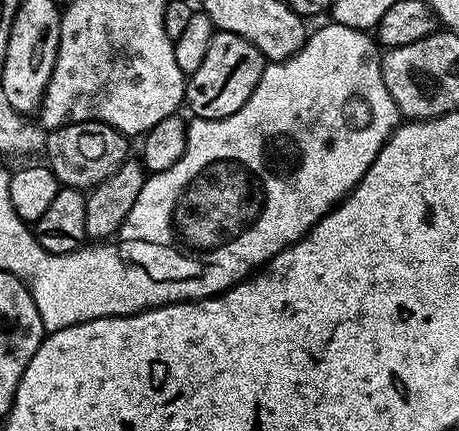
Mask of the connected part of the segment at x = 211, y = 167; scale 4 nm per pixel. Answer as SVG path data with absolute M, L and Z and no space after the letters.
M331 22L325 24L325 28L320 28L317 32L315 29L315 31L309 35L308 41L305 42L305 44L301 46L301 48L298 49L288 60L278 60L275 62L265 63L262 78L258 82L258 86L254 90L254 94L250 94L250 98L242 106L242 110L238 110L234 114L230 114L221 120L193 119L191 123L189 123L186 154L182 154L182 158L178 162L174 162L174 166L170 166L170 170L151 173L151 175L145 179L144 185L142 186L142 194L138 194L138 202L134 202L134 210L130 210L130 214L126 218L126 222L120 227L118 238L113 239L111 242L92 242L87 246L80 248L77 252L67 252L66 254L59 256L53 252L47 252L47 250L41 246L38 241L36 241L35 231L30 230L25 233L22 242L24 262L20 265L18 272L21 277L26 278L26 283L32 290L32 297L38 306L38 314L42 318L42 326L44 327L45 333L57 332L66 326L81 324L87 320L97 320L98 318L106 318L107 316L132 316L136 312L144 311L146 308L161 308L163 304L178 304L182 300L207 300L210 296L219 296L220 293L226 291L226 289L233 288L236 284L247 280L249 276L263 268L269 260L273 260L283 248L288 248L294 242L301 240L303 236L308 233L309 228L316 225L316 223L320 221L327 212L331 212L333 208L337 207L340 201L343 200L353 188L355 188L356 183L366 174L366 170L370 170L370 166L374 162L374 158L378 155L378 153L380 153L384 143L386 143L386 141L388 141L392 136L392 133L396 131L398 125L401 123L402 117L398 110L398 106L394 102L394 98L390 98L390 90L386 90L386 82L382 82L382 66L380 65L382 52L378 47L377 41L373 39L369 33L359 32L358 30L350 30L350 26L342 26L341 24L333 24Z

